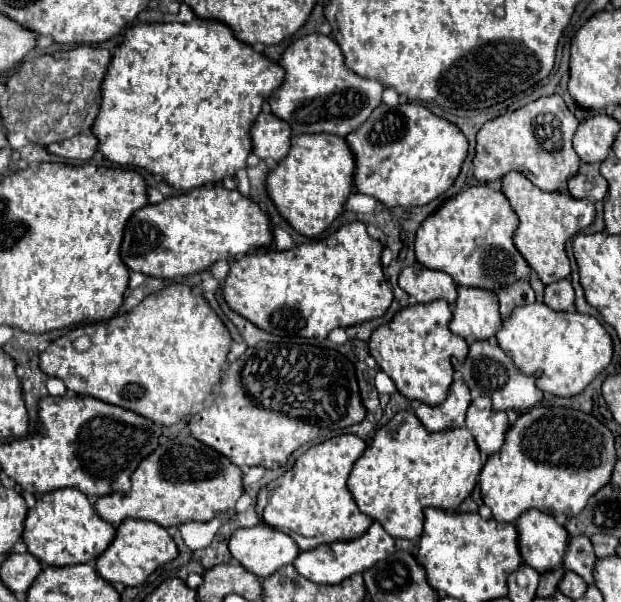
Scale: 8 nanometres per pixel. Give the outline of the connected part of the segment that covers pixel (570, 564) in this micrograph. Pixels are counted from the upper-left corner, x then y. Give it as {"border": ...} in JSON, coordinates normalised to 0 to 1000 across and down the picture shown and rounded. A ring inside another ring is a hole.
{"border":[[[918,892],[911,925],[905,929],[905,942],[931,952],[947,972],[957,972],[953,965],[957,935],[960,935],[960,922],[953,915],[950,895],[947,892]]]}

